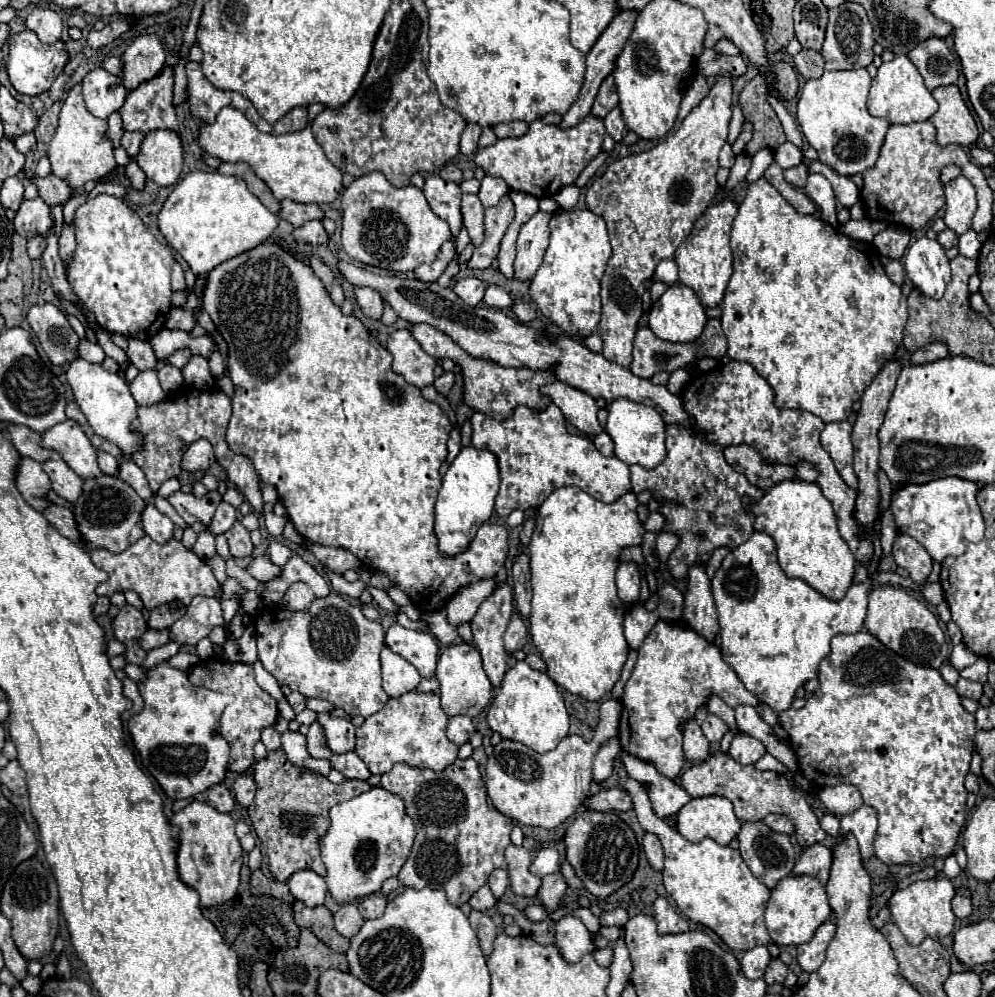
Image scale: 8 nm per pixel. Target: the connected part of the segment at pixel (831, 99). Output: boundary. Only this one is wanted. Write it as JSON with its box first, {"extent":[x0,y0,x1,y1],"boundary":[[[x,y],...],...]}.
{"extent":[796,69,888,175],"boundary":[[[866,69],[824,71],[822,77],[806,81],[798,99],[796,121],[800,131],[808,139],[810,147],[818,151],[820,161],[840,175],[854,175],[874,167],[888,129],[886,121],[870,117],[866,109],[870,83],[872,77]]]}

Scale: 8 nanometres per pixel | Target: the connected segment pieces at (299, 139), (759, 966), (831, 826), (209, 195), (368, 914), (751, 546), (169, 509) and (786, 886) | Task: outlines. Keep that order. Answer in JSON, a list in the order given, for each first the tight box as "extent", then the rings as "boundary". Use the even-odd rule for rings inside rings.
[{"extent":[198,103,342,203],"boundary":[[[316,103],[308,107],[308,125],[302,131],[286,133],[286,135],[270,135],[262,133],[246,119],[246,115],[234,107],[224,107],[216,121],[210,125],[202,125],[198,143],[200,147],[220,161],[248,163],[254,173],[272,189],[276,199],[292,199],[298,203],[332,203],[342,189],[342,173],[334,167],[324,155],[322,147],[312,135],[312,119],[324,109],[324,105]]]},{"extent":[740,947,770,979],"boundary":[[[754,947],[750,951],[744,953],[744,957],[740,959],[740,965],[742,965],[742,973],[750,979],[756,979],[756,977],[762,977],[764,975],[764,969],[766,965],[770,963],[770,953],[766,947]]]},{"extent":[820,813,840,837],"boundary":[[[826,813],[826,815],[820,819],[820,827],[822,827],[822,829],[828,833],[828,835],[836,837],[836,835],[840,833],[840,819],[838,819],[836,815]]]},{"extent":[158,171,278,275],"boundary":[[[204,171],[188,173],[184,179],[180,179],[158,213],[160,233],[180,253],[180,257],[190,265],[194,275],[208,275],[216,265],[264,243],[274,233],[276,227],[278,227],[278,217],[270,213],[246,189],[246,183],[240,177],[234,177],[234,175],[226,177],[220,173],[204,173]]]},{"extent":[358,893,388,919],"boundary":[[[374,893],[374,895],[368,895],[364,899],[358,901],[358,909],[360,909],[360,915],[364,919],[376,919],[376,917],[382,917],[384,909],[386,909],[386,903],[388,899],[380,893]]]},{"extent":[712,533,868,713],"boundary":[[[754,533],[746,543],[738,545],[724,557],[712,579],[712,593],[720,621],[722,657],[738,673],[740,681],[750,693],[754,693],[762,703],[770,705],[776,713],[782,713],[790,709],[796,689],[816,677],[818,663],[830,653],[830,639],[840,633],[862,631],[868,605],[868,587],[868,581],[852,585],[844,599],[830,601],[802,579],[786,577],[776,561],[774,539],[766,533]]]},{"extent":[154,497,186,529],"boundary":[[[156,497],[156,501],[154,501],[154,503],[156,503],[156,509],[158,509],[160,513],[168,515],[168,517],[170,517],[170,519],[172,519],[176,525],[180,525],[182,529],[186,527],[186,523],[182,521],[182,517],[180,517],[180,515],[174,511],[174,507],[172,507],[172,505],[170,505],[170,503],[168,503],[164,497]]]},{"extent":[766,875,832,945],"boundary":[[[788,875],[772,889],[766,905],[766,927],[776,945],[802,945],[814,937],[814,931],[832,915],[824,885],[812,875]]]}]

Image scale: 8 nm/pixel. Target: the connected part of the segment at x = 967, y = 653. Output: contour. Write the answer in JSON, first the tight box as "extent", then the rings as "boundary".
{"extent":[950,643,978,671],"boundary":[[[960,643],[960,645],[956,645],[956,647],[952,649],[952,655],[950,655],[950,665],[952,665],[954,669],[962,671],[962,669],[970,667],[972,663],[976,663],[976,659],[978,659],[978,657],[976,657],[970,649],[966,649],[966,647],[964,647],[964,643]]]}

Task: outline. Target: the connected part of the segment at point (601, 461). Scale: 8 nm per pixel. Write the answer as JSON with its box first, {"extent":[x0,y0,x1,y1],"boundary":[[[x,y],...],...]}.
{"extent":[470,403,632,517],"boundary":[[[554,403],[544,411],[518,407],[506,421],[494,421],[484,413],[474,413],[470,423],[472,447],[486,447],[498,459],[502,483],[496,497],[496,513],[500,517],[508,517],[514,509],[540,507],[552,491],[566,485],[576,485],[602,503],[614,503],[614,499],[632,491],[630,467],[616,457],[604,457],[586,437],[570,435],[566,431],[566,419]]]}

